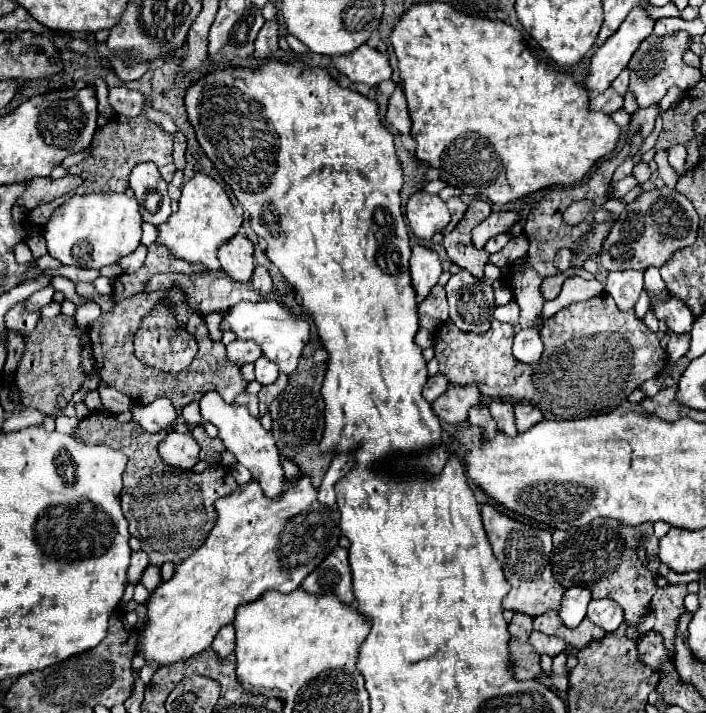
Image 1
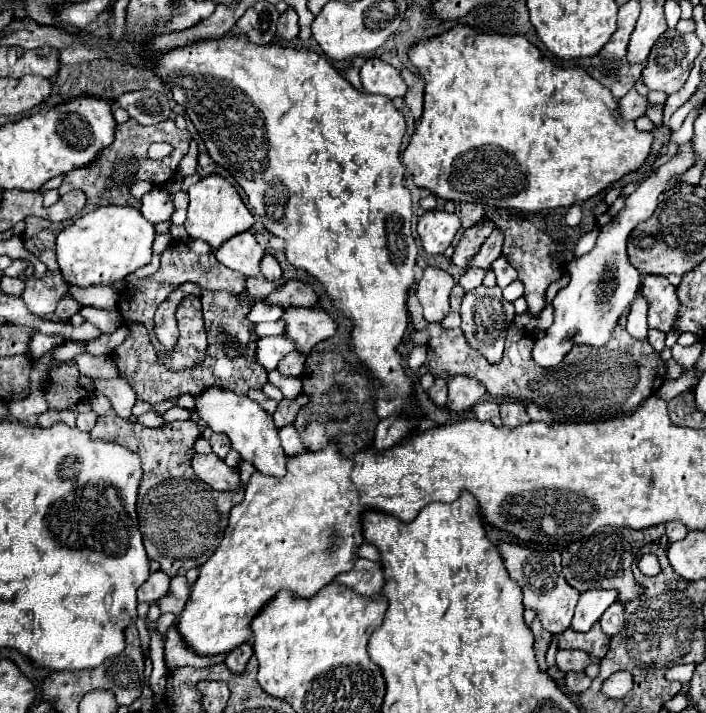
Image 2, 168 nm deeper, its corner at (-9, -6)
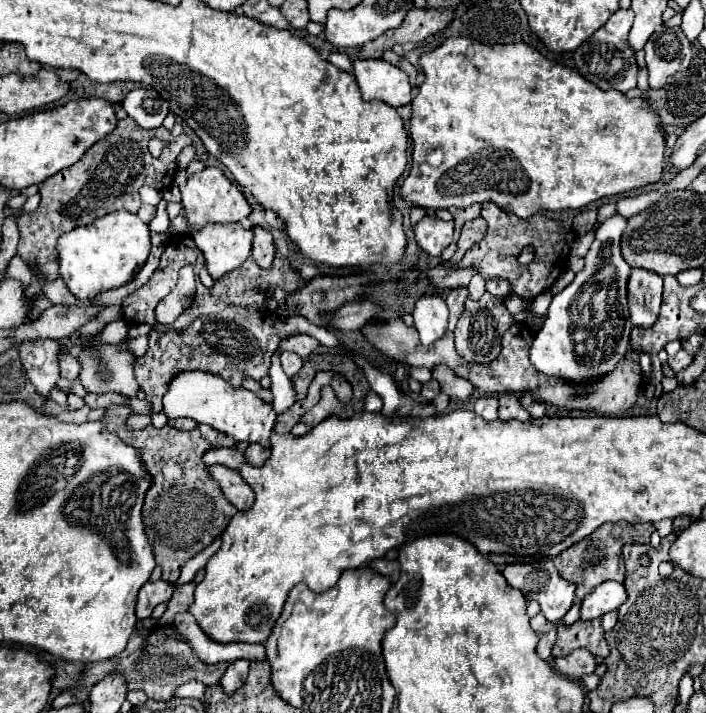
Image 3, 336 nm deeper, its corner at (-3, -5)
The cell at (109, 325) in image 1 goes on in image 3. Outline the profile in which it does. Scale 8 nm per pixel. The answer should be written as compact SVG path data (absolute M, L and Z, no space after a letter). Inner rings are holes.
M227 306L225 310L221 310L217 314L199 316L183 334L179 334L179 332L165 332L165 334L161 334L161 332L153 330L149 334L147 354L135 360L135 378L137 378L139 386L145 390L145 400L151 402L153 396L161 398L167 392L167 386L171 384L175 374L189 372L189 370L201 370L201 372L209 372L209 374L221 376L227 384L231 384L235 388L239 388L245 378L261 380L263 376L267 376L273 350L279 344L279 338L271 330L273 318L275 318L275 314L271 314L271 310L267 310L265 306L249 306L249 308Z

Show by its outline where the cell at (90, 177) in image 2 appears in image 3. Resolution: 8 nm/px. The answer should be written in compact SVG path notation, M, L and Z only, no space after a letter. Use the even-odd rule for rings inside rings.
M131 118L119 120L117 128L107 138L93 144L91 150L87 150L87 154L77 164L57 172L55 176L51 176L39 184L39 190L41 190L39 208L31 214L23 214L17 220L17 226L21 232L17 254L45 282L59 278L57 252L55 252L57 238L63 232L69 232L69 230L83 226L83 224L89 224L97 216L105 216L115 210L137 212L141 206L139 188L143 184L153 186L157 190L171 186L173 174L177 172L175 158L189 144L191 144L191 138L187 134L181 134L175 138L163 126L157 130L143 130ZM151 138L159 138L159 140L167 142L163 148L163 154L159 158L153 158L147 152L147 144ZM71 216L75 216L75 218L71 218Z

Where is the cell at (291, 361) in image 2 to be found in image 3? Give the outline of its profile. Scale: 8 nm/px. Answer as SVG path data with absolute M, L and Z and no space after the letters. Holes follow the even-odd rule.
M283 352L281 354L281 366L283 366L283 372L287 376L295 376L301 370L303 360L297 354L293 354L293 352Z

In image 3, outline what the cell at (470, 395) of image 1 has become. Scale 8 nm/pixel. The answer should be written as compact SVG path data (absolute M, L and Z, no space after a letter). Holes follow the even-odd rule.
M437 366L433 368L433 378L439 382L441 390L455 400L467 400L473 394L473 386L471 382L467 382L465 378L459 378L453 370L449 370L447 366Z

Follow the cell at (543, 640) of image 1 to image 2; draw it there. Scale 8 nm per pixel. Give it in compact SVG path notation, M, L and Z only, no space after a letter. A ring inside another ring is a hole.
M563 649L557 651L557 667L563 673L585 671L585 667L589 663L591 663L591 657L587 653L583 653L583 651L563 651Z

